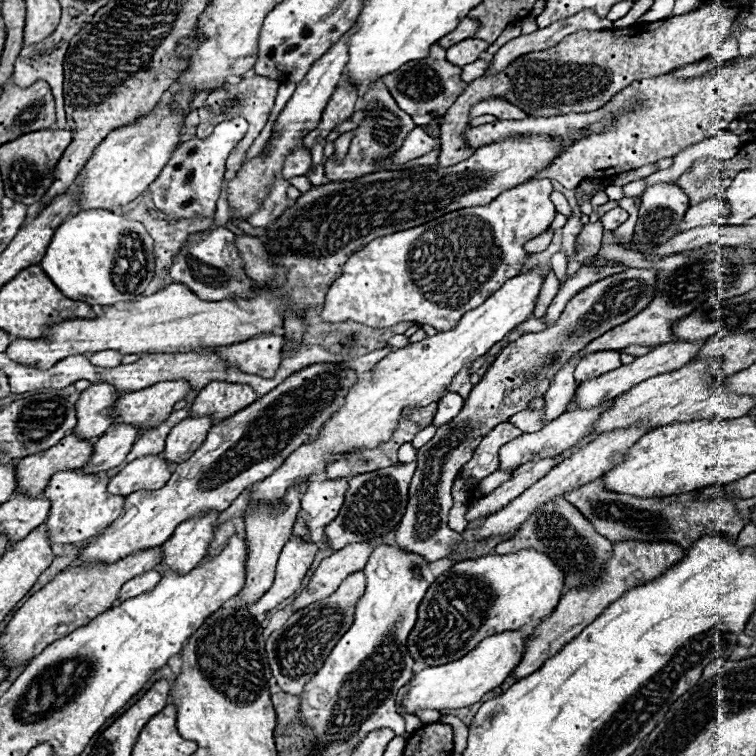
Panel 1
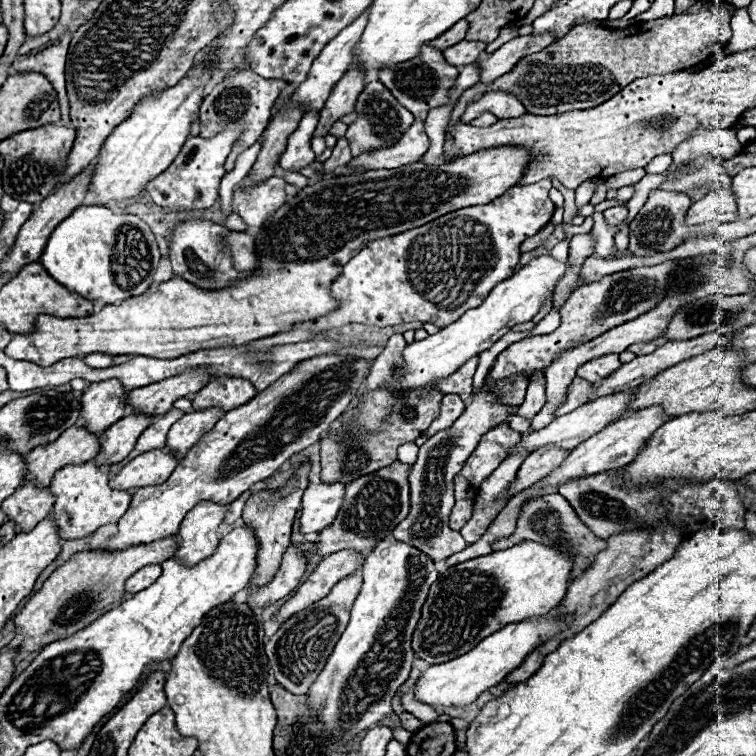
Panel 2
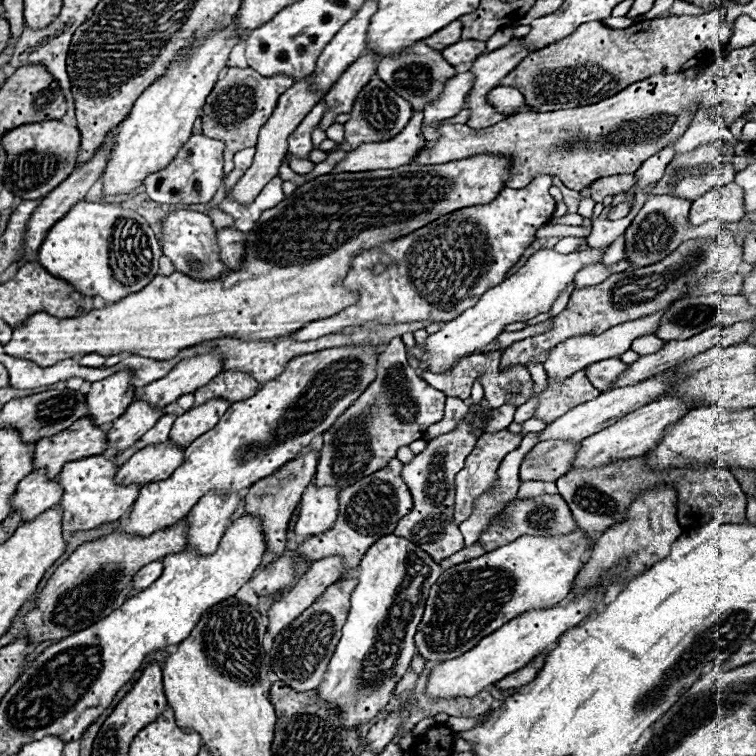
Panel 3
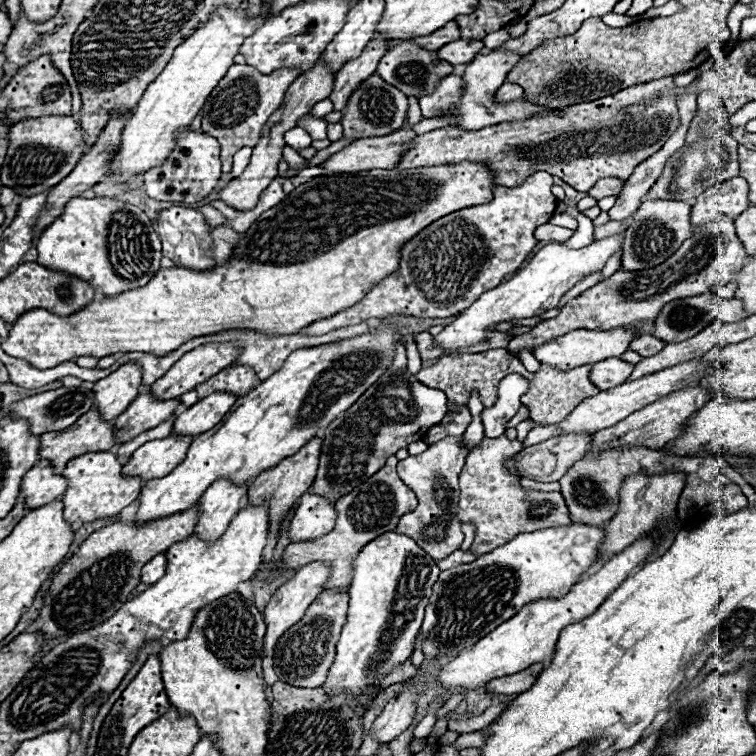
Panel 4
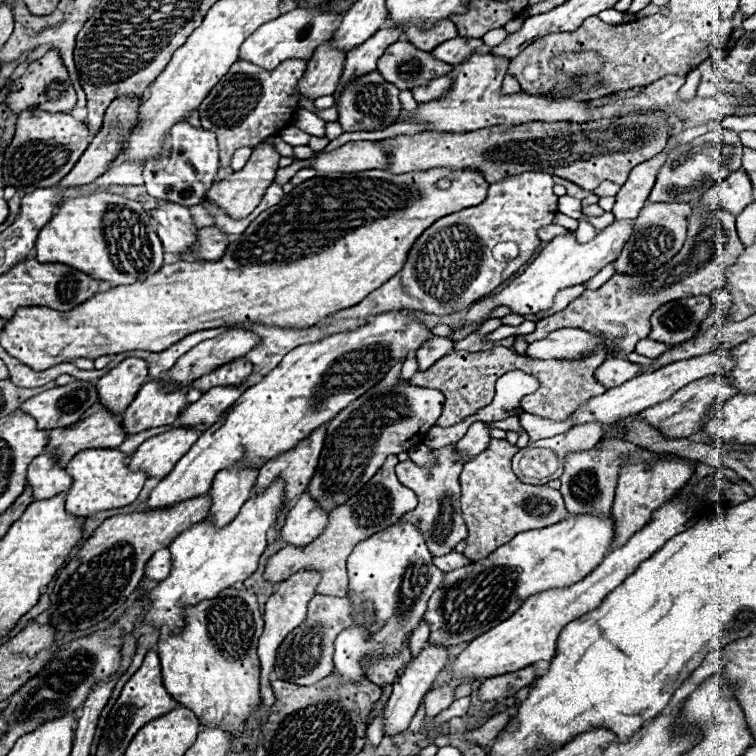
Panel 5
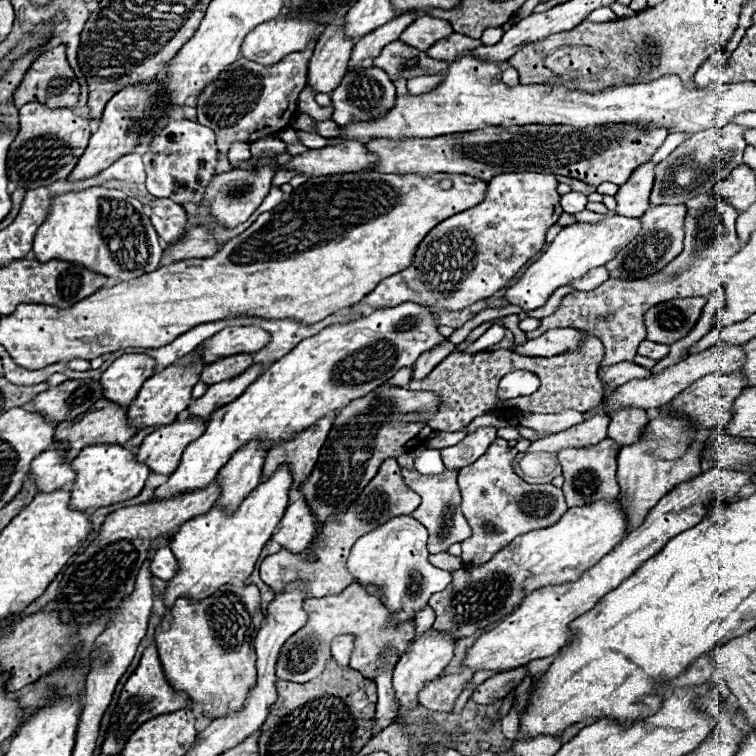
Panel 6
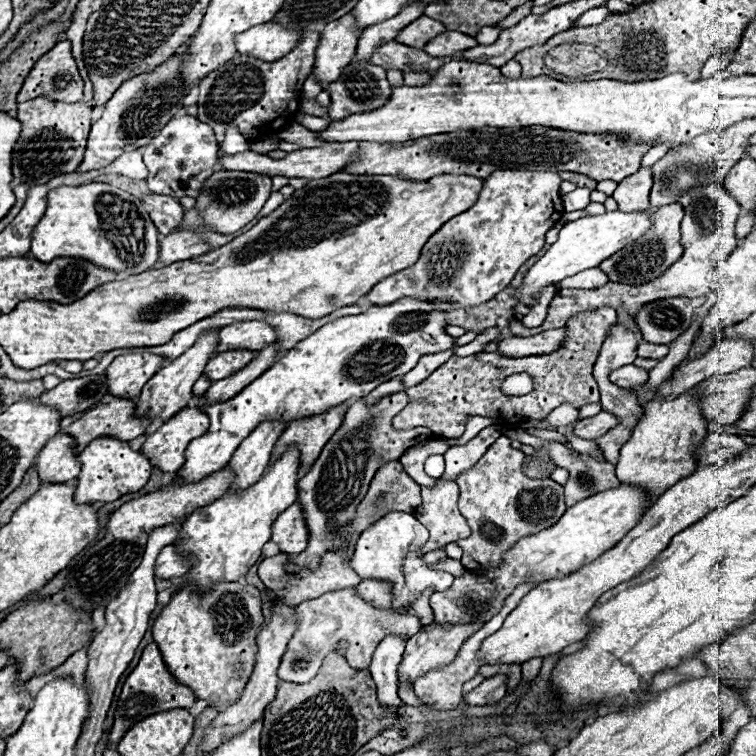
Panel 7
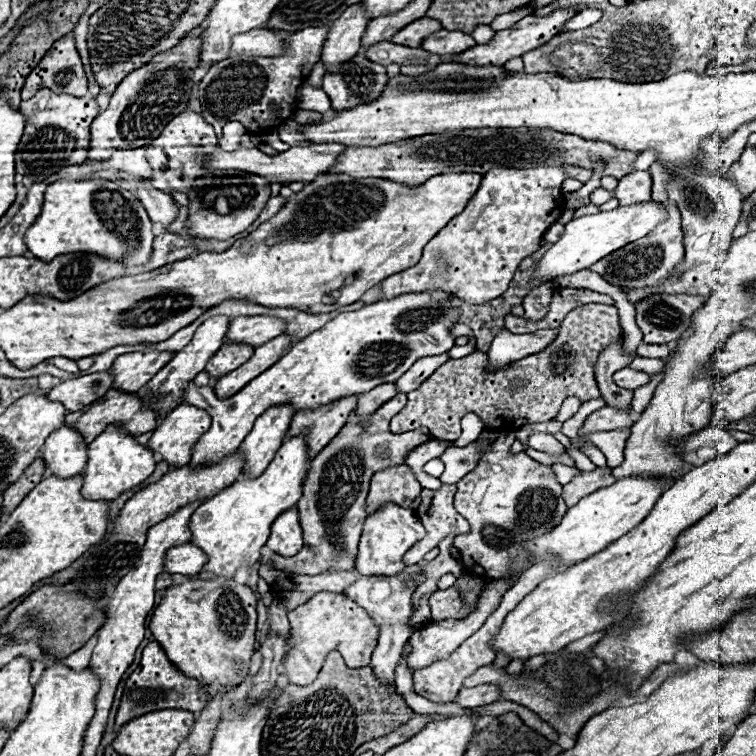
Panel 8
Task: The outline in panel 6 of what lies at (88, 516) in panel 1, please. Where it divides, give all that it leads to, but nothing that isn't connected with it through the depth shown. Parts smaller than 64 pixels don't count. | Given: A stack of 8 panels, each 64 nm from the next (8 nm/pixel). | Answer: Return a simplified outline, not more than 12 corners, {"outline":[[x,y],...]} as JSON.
{"outline":[[120,444],[74,460],[70,508],[94,512],[134,498],[150,468]]}

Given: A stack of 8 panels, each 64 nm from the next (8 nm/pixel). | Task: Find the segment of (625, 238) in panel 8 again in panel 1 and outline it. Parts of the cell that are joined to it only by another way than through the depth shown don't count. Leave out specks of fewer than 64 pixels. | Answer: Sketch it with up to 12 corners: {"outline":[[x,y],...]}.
{"outline":[[542,270],[504,282],[452,330],[390,352],[248,504],[356,448],[534,314]]}

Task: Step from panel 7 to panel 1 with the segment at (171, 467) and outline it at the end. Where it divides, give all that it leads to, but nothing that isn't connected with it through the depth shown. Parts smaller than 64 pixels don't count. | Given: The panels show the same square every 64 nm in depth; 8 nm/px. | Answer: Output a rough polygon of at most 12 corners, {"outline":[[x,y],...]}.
{"outline":[[140,456],[110,478],[108,492],[128,496],[162,488],[170,462]]}

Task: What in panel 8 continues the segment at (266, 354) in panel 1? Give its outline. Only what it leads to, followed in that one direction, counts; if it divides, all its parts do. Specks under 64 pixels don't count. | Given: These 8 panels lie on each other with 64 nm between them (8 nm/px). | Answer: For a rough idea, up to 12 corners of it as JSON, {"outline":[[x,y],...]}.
{"outline":[[564,166],[492,168],[380,298],[508,290],[564,212]]}

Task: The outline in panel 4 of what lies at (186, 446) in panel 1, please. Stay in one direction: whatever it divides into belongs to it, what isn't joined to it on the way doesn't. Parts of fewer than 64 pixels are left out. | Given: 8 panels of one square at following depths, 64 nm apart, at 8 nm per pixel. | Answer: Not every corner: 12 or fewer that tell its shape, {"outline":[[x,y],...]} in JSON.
{"outline":[[212,392],[176,416],[174,432],[198,436],[220,422],[236,394]]}

